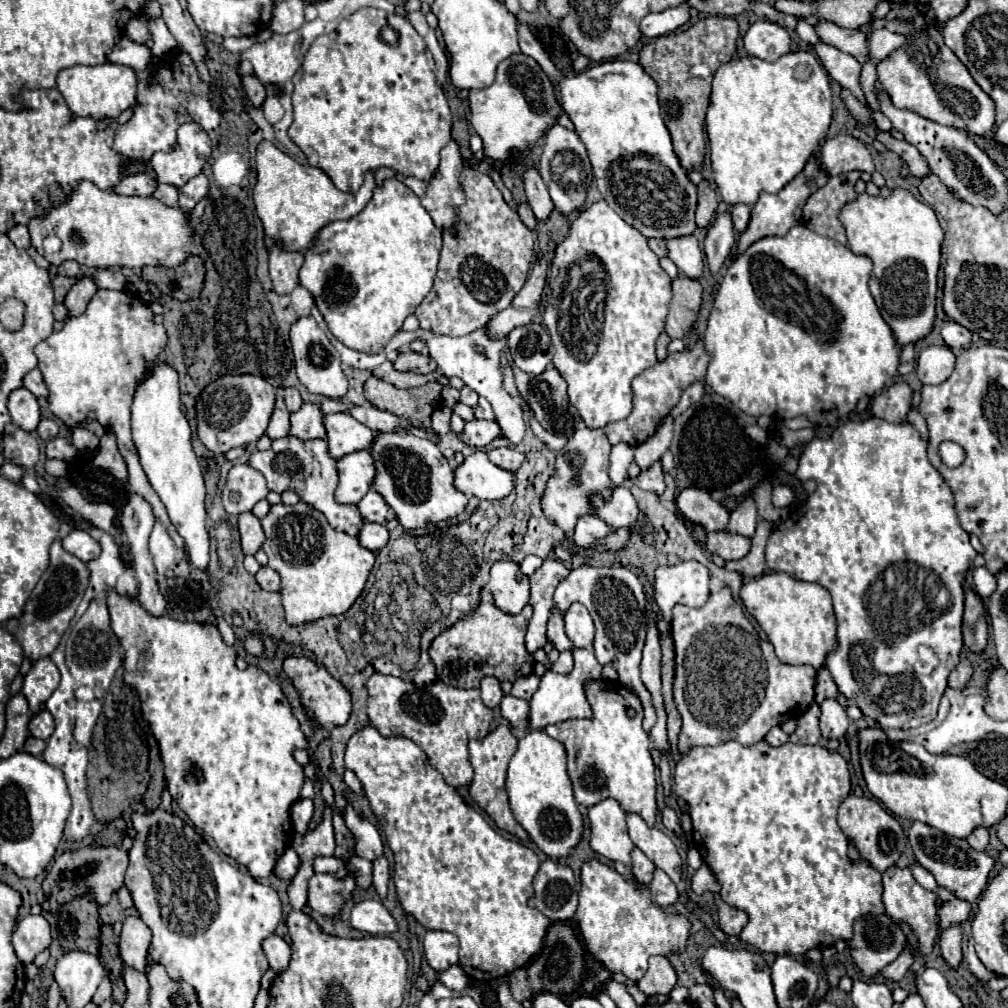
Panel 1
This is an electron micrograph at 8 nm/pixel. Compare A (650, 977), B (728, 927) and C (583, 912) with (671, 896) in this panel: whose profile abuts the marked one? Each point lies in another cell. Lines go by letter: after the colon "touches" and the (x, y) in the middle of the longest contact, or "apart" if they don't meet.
A: apart
B: apart
C: touches (652, 897)

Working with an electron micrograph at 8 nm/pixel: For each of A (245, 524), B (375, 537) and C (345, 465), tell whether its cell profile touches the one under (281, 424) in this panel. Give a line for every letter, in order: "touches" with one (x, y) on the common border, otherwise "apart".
A: apart
B: apart
C: apart

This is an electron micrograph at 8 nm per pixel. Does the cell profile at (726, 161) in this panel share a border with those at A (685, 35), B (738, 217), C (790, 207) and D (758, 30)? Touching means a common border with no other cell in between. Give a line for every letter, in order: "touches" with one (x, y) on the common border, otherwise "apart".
A: touches (710, 92)
B: touches (741, 203)
C: touches (785, 184)
D: touches (767, 60)

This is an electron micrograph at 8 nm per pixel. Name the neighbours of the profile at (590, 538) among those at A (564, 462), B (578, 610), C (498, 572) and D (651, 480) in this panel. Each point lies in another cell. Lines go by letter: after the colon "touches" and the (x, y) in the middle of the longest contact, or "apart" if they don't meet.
A: touches (577, 520)
B: apart
C: apart
D: apart

